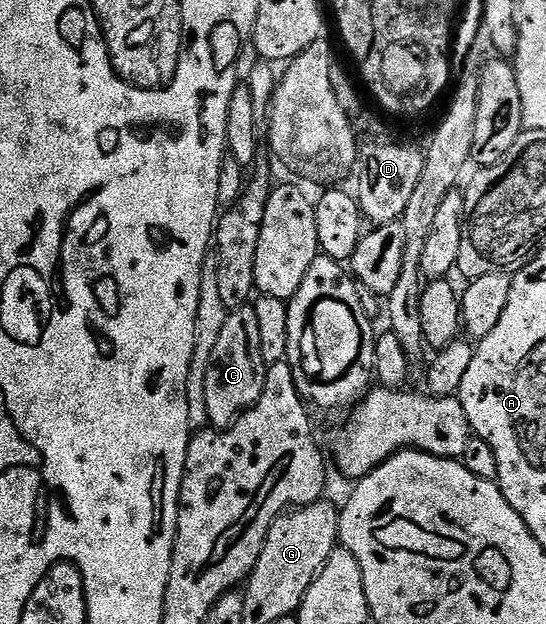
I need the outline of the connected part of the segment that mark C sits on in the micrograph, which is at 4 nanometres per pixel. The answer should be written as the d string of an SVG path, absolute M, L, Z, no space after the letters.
M248 303L240 309L230 310L225 319L225 327L221 327L221 335L213 347L213 355L209 355L209 367L205 371L205 411L208 422L222 431L232 425L247 409L252 409L257 399L261 399L261 391L265 391L268 368L261 359L261 334L254 304Z

